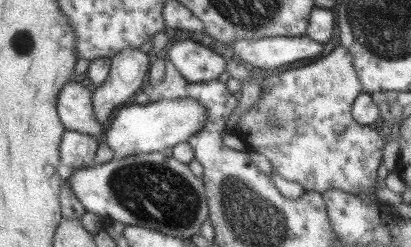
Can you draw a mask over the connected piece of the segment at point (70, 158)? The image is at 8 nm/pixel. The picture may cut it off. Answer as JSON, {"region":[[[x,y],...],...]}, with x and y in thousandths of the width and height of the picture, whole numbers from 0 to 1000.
{"region":[[[161,526],[141,591],[144,652],[175,684],[226,668],[238,591],[221,551]]]}

